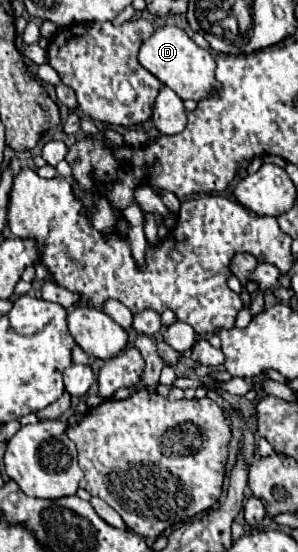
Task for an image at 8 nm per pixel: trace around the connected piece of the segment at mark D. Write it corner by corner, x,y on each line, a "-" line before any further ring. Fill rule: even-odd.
161,26
157,28
143,44
137,54
139,64
149,70
155,78
159,78
165,86
175,90
183,100
203,100
211,96
211,92
219,86
215,80
215,60
209,50
199,48
185,30
177,26

